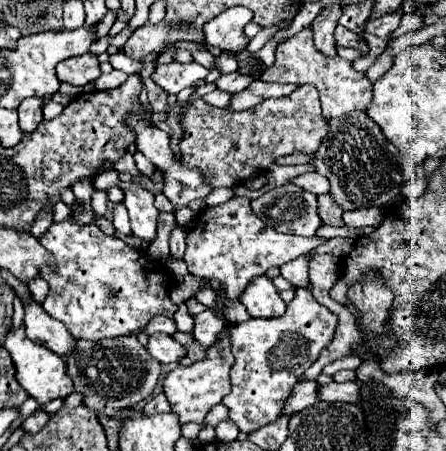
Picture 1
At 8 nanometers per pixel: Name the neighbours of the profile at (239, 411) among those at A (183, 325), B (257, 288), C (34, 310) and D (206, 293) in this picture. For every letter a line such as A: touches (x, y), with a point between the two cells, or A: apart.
A: apart
B: touches (271, 317)
C: apart
D: apart

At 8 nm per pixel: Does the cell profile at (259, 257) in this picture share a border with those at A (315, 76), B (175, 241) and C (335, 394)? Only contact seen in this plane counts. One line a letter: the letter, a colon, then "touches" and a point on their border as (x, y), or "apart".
A: apart
B: touches (185, 242)
C: apart

